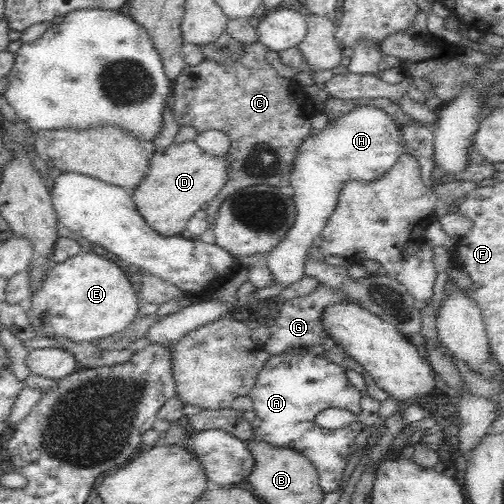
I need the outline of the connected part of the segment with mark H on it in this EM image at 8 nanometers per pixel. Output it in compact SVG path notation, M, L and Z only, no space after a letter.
M362 105L329 121L320 134L310 135L302 141L296 153L290 184L294 191L297 209L295 224L287 238L266 255L267 266L274 282L255 292L256 299L278 296L283 288L298 282L305 275L304 262L311 243L324 231L329 219L339 204L339 197L347 183L374 183L396 167L398 158L406 150L402 132L395 120L384 109L372 105Z

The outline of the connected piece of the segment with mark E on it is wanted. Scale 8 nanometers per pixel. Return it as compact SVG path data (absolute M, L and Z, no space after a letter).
M102 252L81 253L72 259L54 264L42 286L31 292L27 312L36 336L66 337L74 342L94 342L118 335L137 318L139 296L134 278L126 278L127 270L107 260Z

